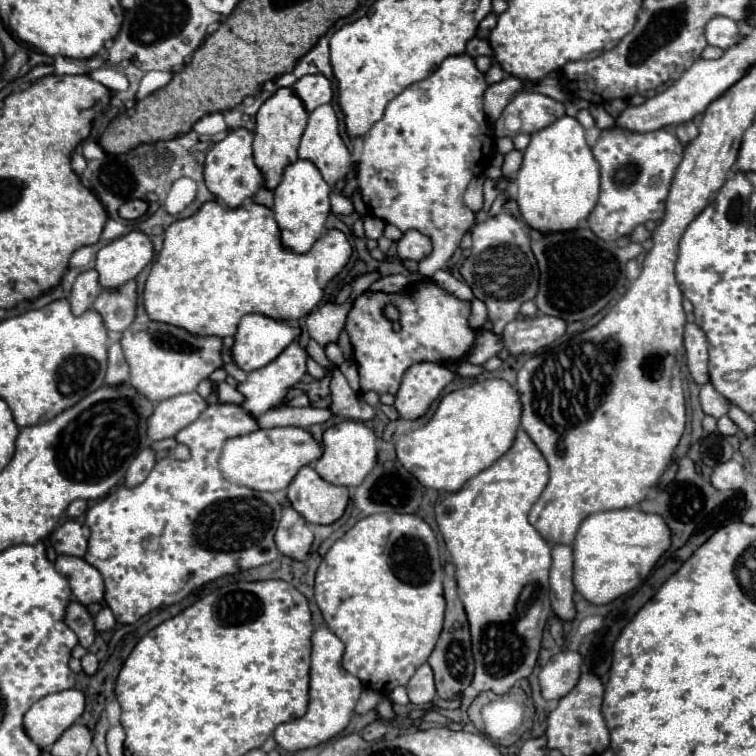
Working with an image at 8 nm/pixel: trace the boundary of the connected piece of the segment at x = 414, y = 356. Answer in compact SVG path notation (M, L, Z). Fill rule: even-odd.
M425 279L425 281L419 281L415 285L409 285L409 289L403 289L399 293L385 293L385 291L361 293L353 301L353 307L347 315L347 327L345 327L349 333L351 347L353 347L353 359L355 359L359 377L361 377L361 393L375 391L379 395L383 395L383 393L395 395L399 391L403 373L411 365L421 363L421 361L437 363L437 365L453 365L453 363L459 363L461 359L465 359L469 355L469 351L473 349L475 339L477 339L477 331L469 325L469 315L471 315L471 303L441 289L433 279ZM389 303L399 309L399 315L401 315L399 317L399 323L401 323L399 331L395 331L391 327L391 323L383 317L383 307Z

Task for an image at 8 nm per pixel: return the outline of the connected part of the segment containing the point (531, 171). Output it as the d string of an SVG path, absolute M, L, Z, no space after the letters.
M561 117L549 127L531 135L531 143L523 153L523 165L517 173L517 193L515 201L519 205L519 213L523 223L539 233L561 233L573 231L581 221L589 217L599 199L599 169L597 161L591 155L591 149L585 141L585 129L579 125L575 117Z

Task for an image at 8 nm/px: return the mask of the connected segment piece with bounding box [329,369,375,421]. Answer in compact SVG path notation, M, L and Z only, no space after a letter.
M333 369L329 389L331 389L331 411L337 417L353 419L353 421L375 419L375 407L357 399L357 393L351 391L347 379L343 377L343 373L339 369Z

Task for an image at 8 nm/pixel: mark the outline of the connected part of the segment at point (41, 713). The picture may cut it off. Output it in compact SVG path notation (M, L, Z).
M77 689L45 695L25 713L27 735L39 747L51 747L65 729L69 729L85 709L85 695Z

